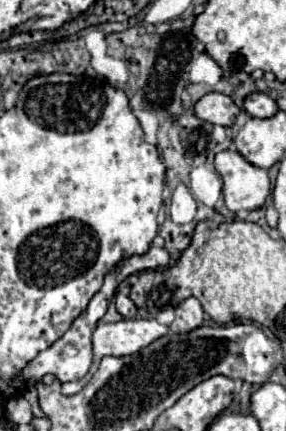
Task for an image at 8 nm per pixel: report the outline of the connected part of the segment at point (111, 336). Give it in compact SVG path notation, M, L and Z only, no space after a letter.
M123 319L117 323L99 323L93 333L93 365L89 373L79 381L63 383L63 393L65 395L79 393L97 371L101 357L133 355L167 333L169 327L159 323L157 319Z

